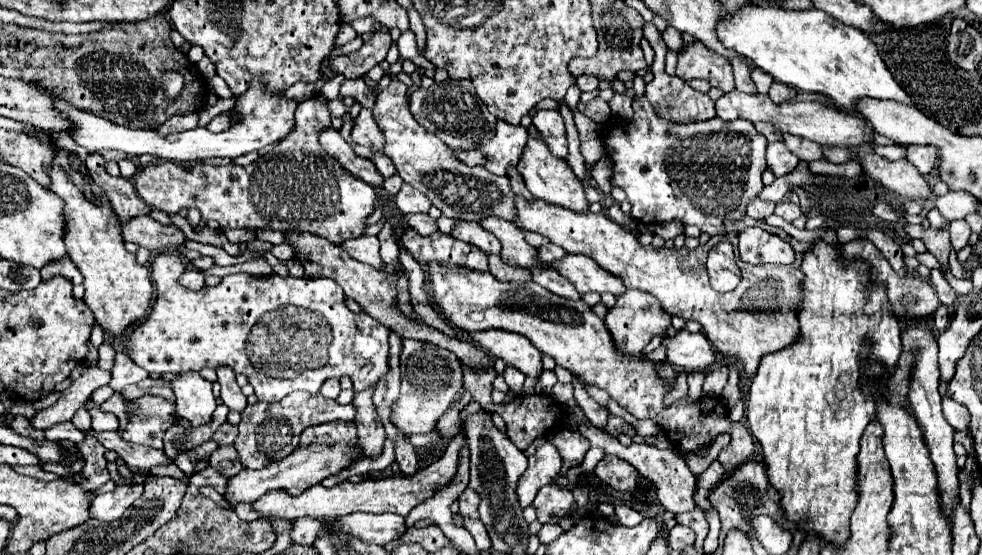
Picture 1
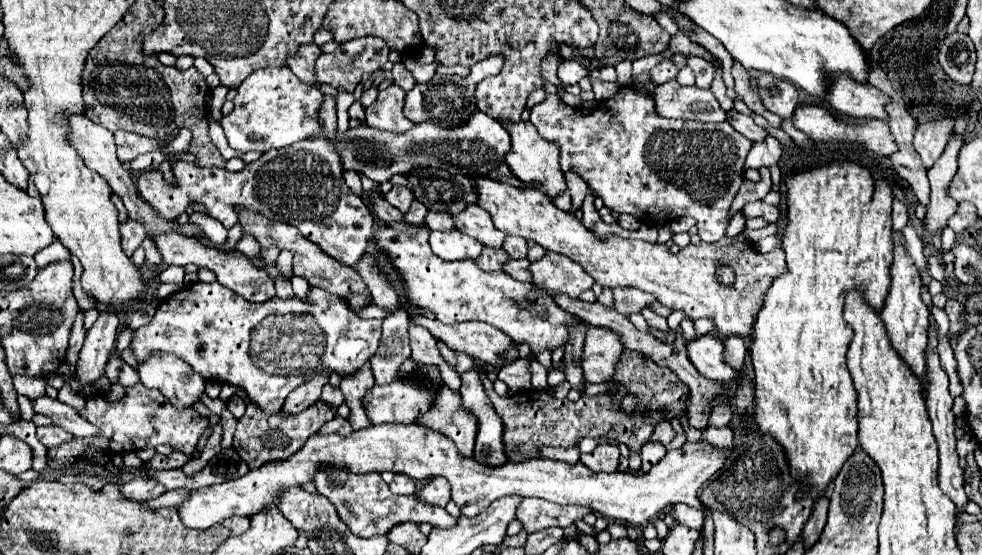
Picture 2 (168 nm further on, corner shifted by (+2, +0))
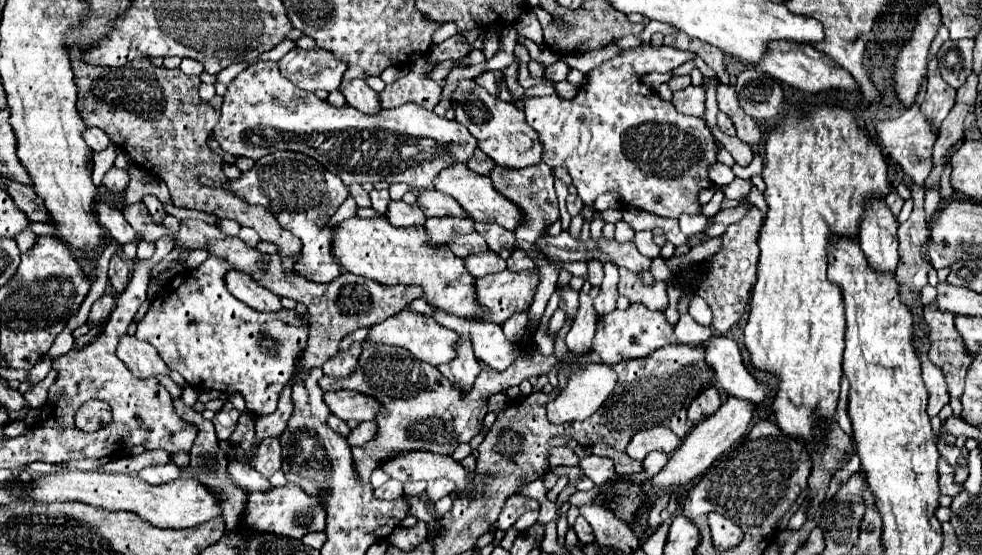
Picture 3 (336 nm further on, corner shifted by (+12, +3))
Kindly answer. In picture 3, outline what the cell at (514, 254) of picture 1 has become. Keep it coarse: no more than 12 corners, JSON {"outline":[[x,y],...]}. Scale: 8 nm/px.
{"outline":[[424,189],[416,203],[426,217],[468,217],[456,199]]}

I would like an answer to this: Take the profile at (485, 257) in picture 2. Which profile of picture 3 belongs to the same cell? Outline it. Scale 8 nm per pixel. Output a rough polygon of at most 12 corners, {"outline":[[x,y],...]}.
{"outline":[[476,231],[456,237],[452,253],[466,257],[486,251],[488,245]]}

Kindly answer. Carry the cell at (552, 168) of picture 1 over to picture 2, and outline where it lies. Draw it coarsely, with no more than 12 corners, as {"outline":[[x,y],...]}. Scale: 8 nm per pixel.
{"outline":[[502,122],[506,164],[550,198],[566,190],[558,146],[530,122]]}

